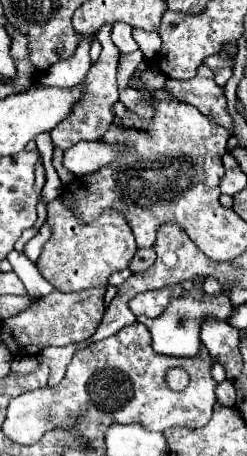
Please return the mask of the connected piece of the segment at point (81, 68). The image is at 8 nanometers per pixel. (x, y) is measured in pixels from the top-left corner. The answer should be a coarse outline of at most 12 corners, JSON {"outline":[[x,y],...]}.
{"outline":[[90,40],[74,56],[52,64],[38,78],[42,86],[72,86],[92,66]]}

